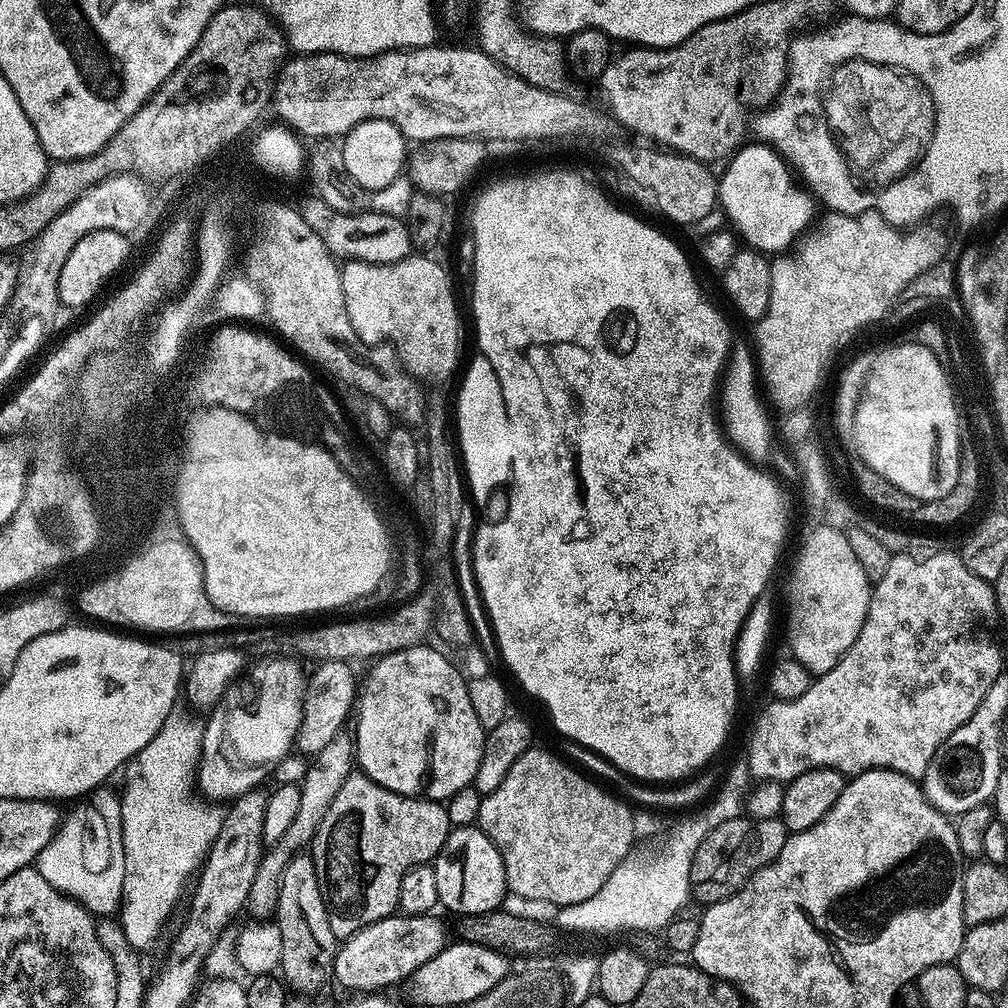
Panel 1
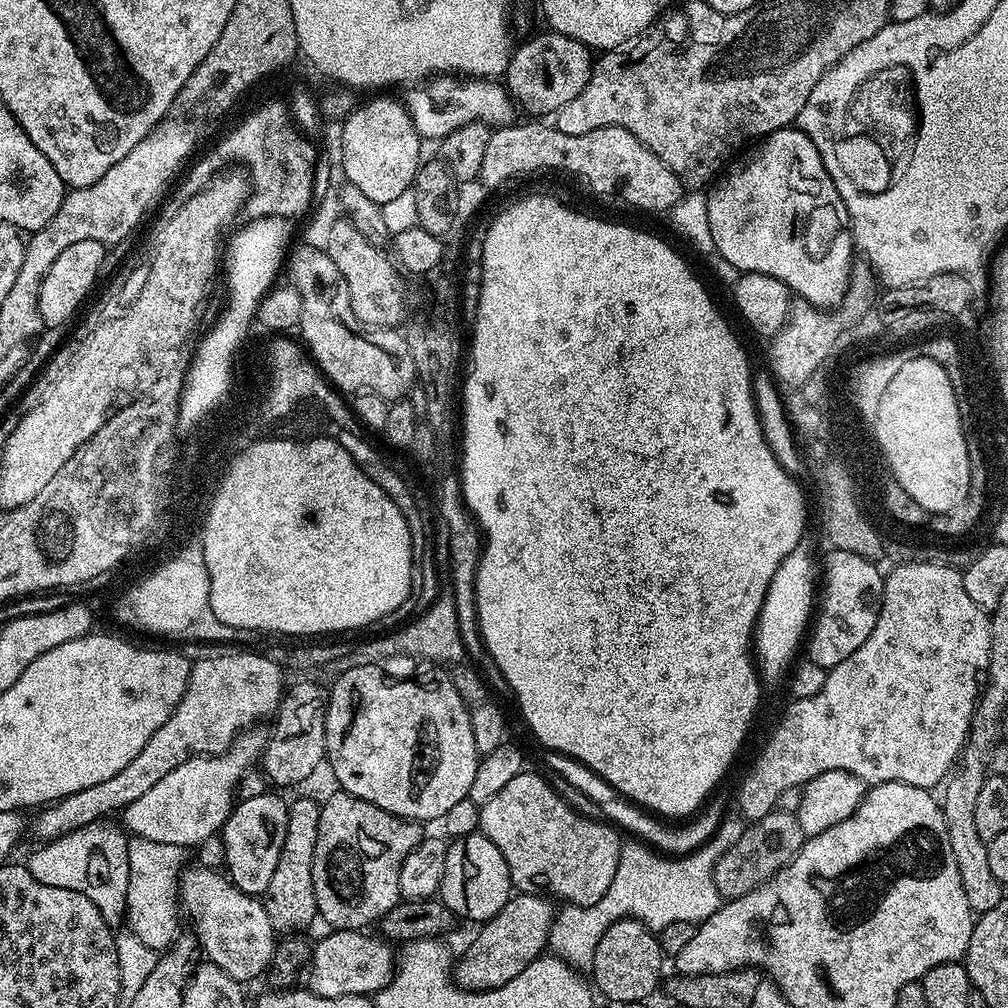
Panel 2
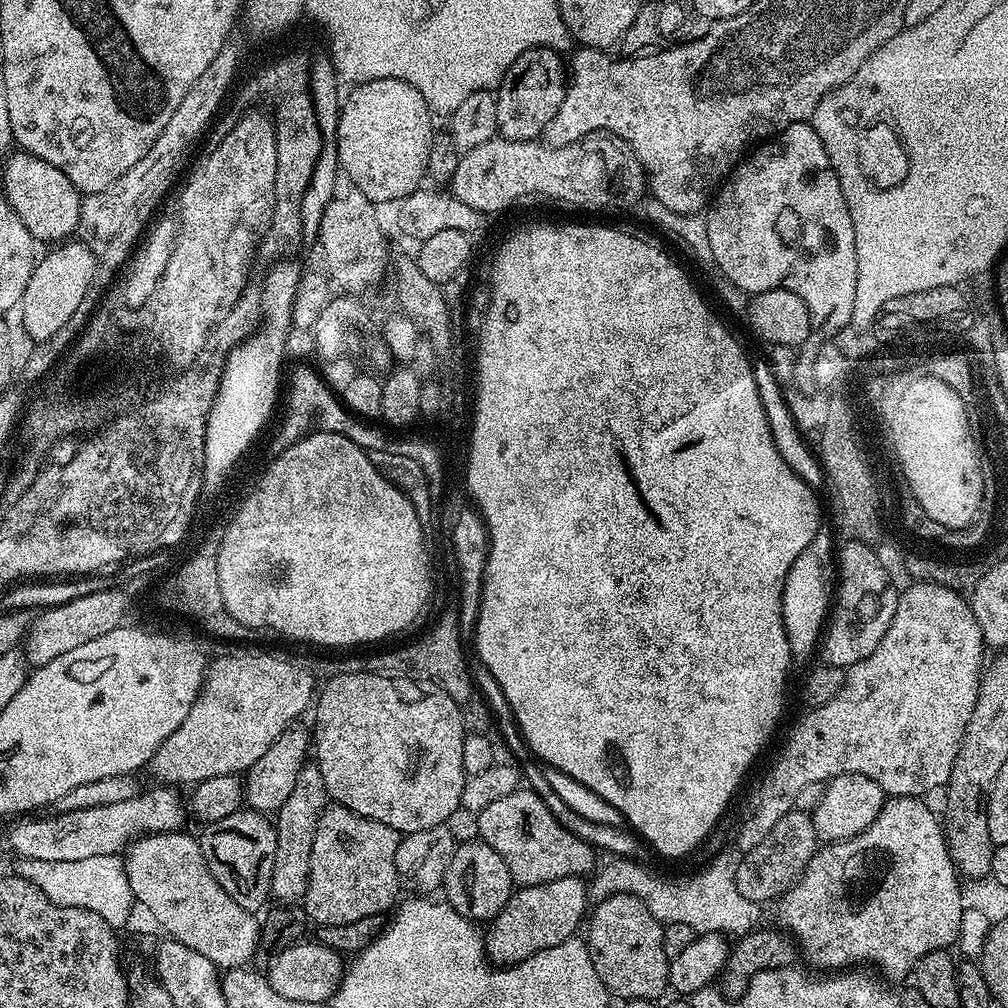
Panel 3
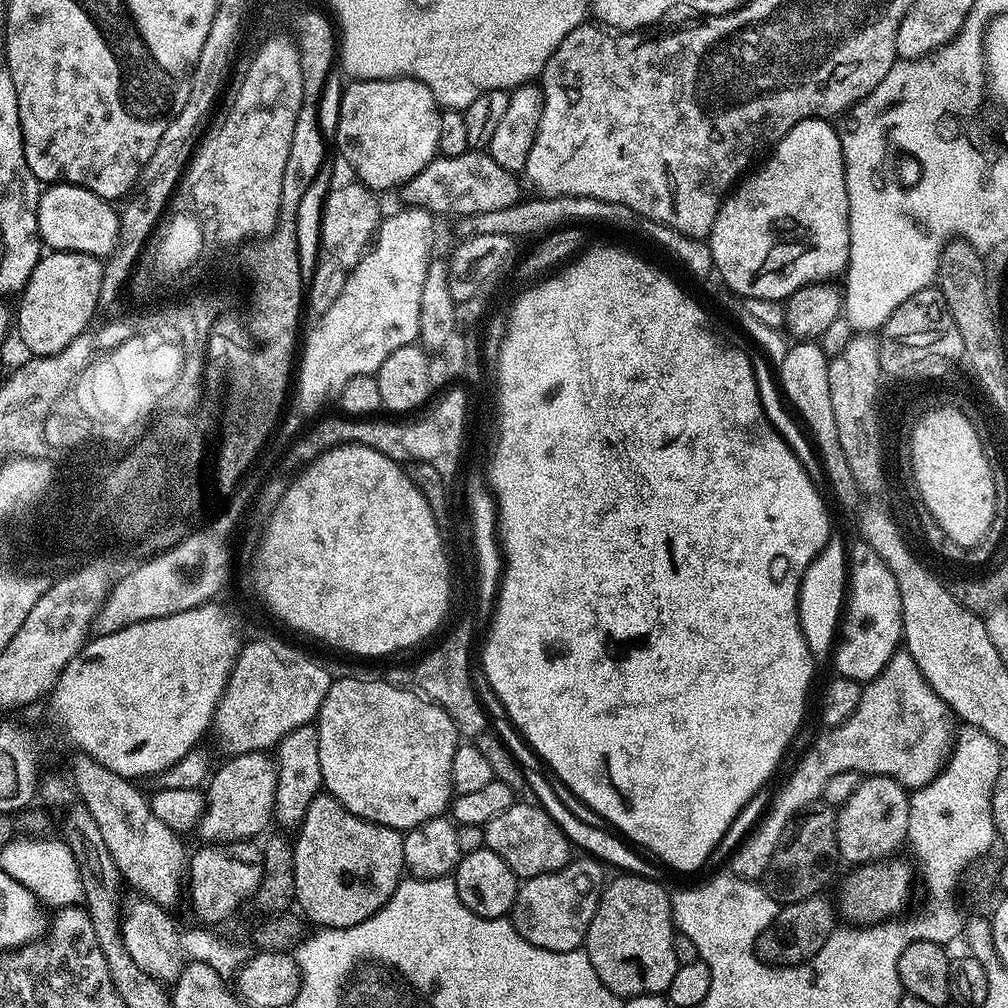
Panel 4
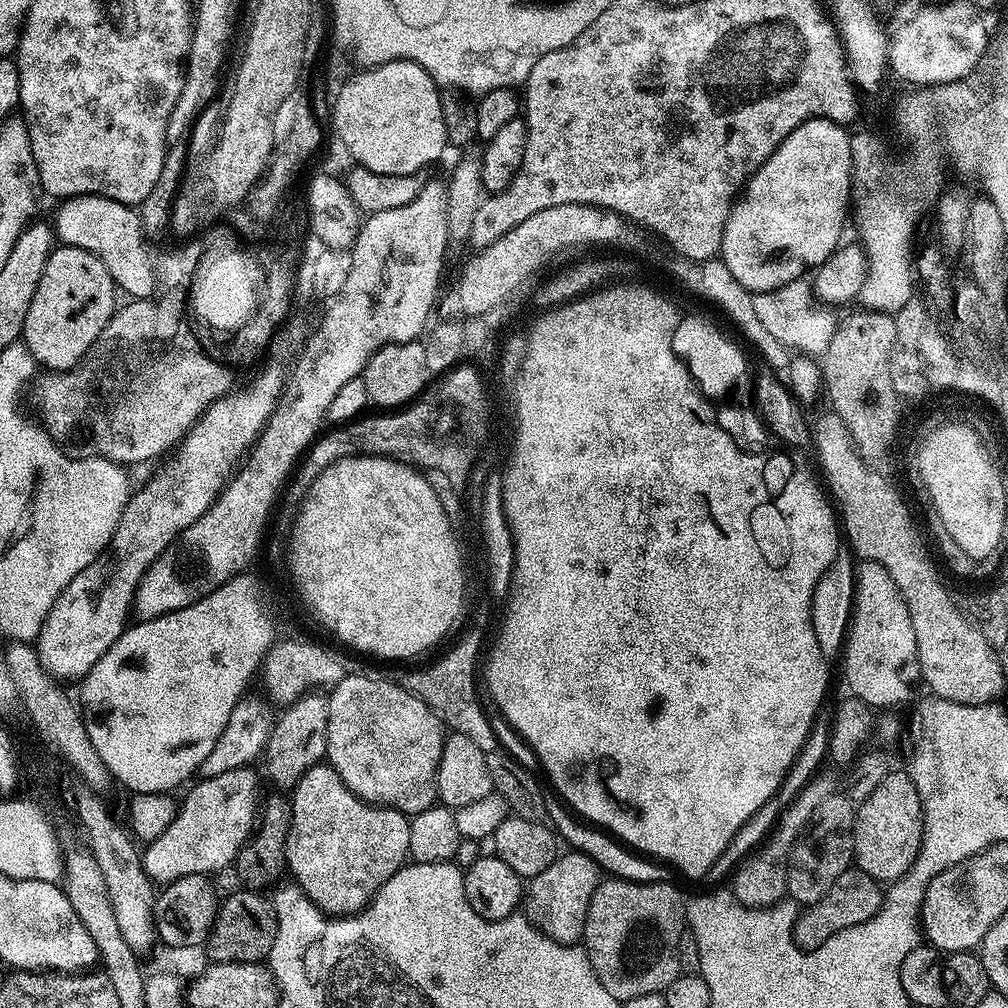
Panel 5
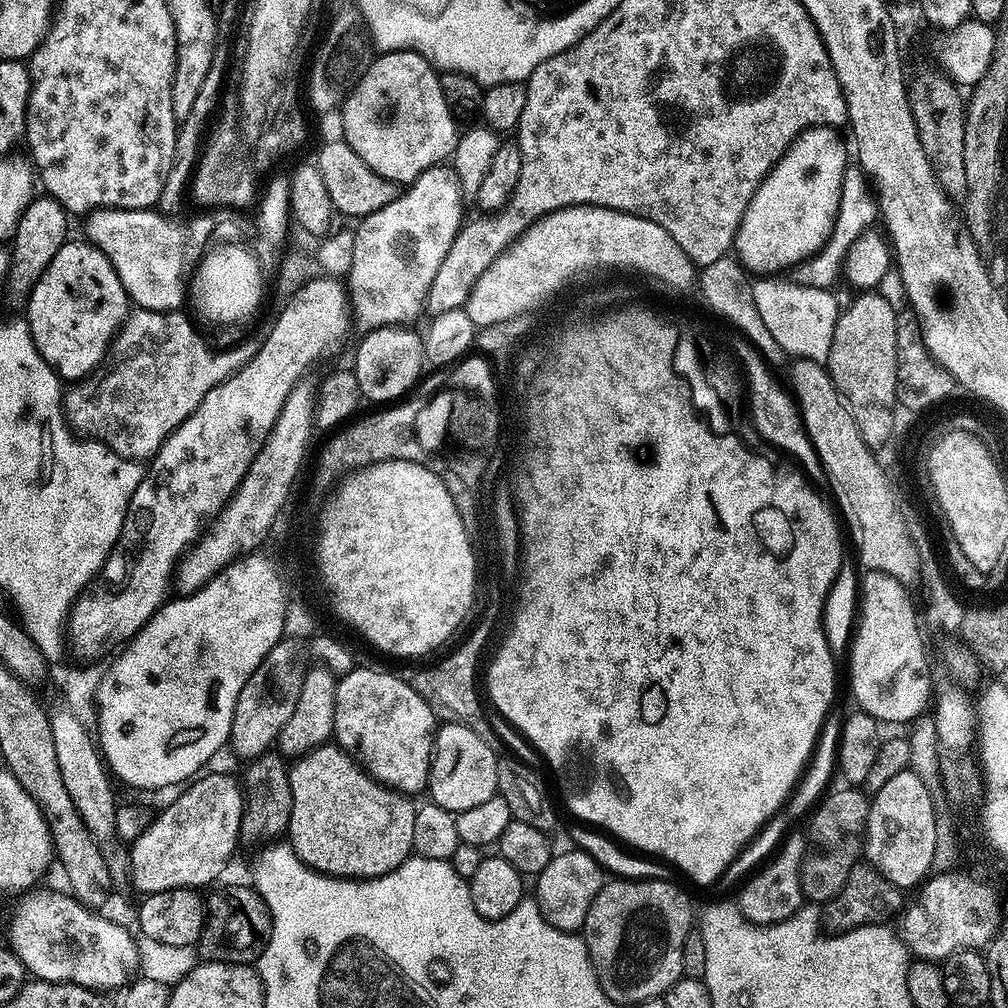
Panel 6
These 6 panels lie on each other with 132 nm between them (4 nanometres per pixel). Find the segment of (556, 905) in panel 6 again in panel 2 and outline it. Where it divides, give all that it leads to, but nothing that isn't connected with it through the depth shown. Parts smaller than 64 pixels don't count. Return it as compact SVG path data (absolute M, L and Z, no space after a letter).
M516 894L511 900L502 906L502 910L493 920L487 921L480 932L480 937L469 946L464 952L464 957L457 959L454 964L454 979L461 988L469 989L473 992L487 992L489 988L501 988L510 978L518 978L530 962L534 962L536 957L541 955L549 947L548 932L552 928L554 919L553 901L540 894Z

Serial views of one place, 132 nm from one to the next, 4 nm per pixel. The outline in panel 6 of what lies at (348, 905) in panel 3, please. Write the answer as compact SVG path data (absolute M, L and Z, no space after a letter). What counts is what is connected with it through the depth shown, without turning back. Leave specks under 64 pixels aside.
M319 744L303 756L293 759L288 768L288 782L292 809L286 840L298 858L302 858L302 862L315 872L345 880L373 880L376 876L390 874L413 855L417 805L411 804L408 801L411 799L405 793L379 784L339 744Z

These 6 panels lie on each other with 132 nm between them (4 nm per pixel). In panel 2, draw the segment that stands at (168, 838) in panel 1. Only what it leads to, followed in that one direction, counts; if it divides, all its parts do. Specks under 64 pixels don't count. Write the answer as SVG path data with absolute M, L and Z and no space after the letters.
M134 838L129 841L127 861L130 879L127 882L127 927L146 946L162 952L171 947L176 939L178 914L180 915L179 878L182 874L185 849L178 844L154 842Z

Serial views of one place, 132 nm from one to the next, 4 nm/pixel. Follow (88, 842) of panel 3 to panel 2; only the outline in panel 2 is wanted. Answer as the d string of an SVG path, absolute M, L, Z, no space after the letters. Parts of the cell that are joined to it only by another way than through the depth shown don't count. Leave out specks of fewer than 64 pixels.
M227 751L220 756L192 756L182 766L170 770L166 778L160 779L151 790L146 790L142 798L138 798L129 804L122 813L124 819L123 827L127 829L133 837L141 840L153 840L154 842L178 844L189 846L188 844L198 844L202 840L208 840L212 835L219 833L223 829L224 823L228 821L228 816L232 813L234 799L238 792L238 785L244 773L240 771L240 756L232 756Z

